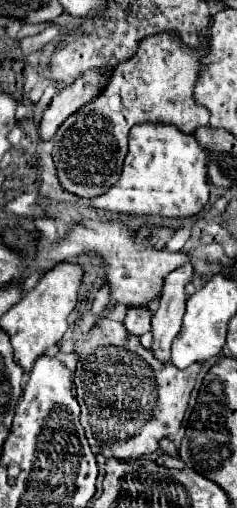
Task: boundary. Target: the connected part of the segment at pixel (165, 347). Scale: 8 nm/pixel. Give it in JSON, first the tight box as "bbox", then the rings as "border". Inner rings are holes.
{"bbox":[153,266,193,362],"border":[[[189,266],[175,270],[165,278],[165,288],[159,300],[159,310],[153,316],[153,356],[161,362],[169,362],[171,358],[171,342],[181,330],[181,320],[185,314],[185,284],[189,282],[193,270]]]}

